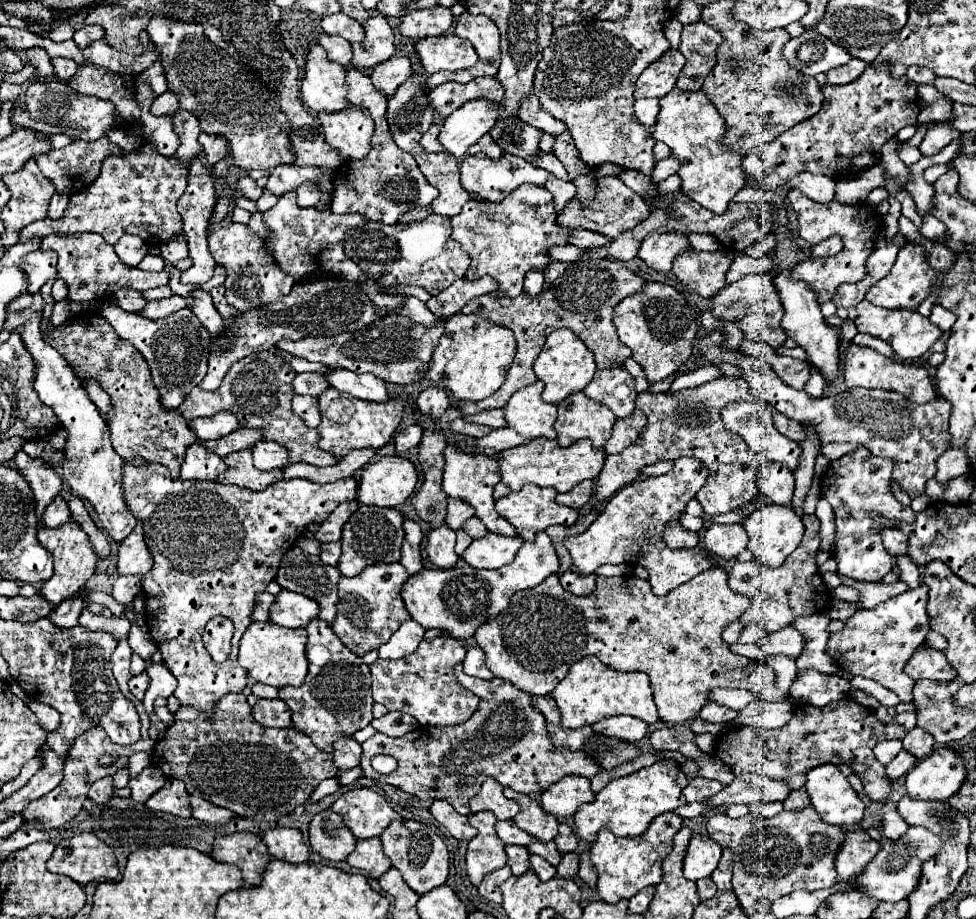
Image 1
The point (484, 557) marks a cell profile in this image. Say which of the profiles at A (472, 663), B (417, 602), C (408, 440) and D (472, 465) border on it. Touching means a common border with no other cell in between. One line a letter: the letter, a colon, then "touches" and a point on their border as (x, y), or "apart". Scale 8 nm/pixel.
A: apart
B: touches (493, 568)
C: apart
D: touches (501, 534)

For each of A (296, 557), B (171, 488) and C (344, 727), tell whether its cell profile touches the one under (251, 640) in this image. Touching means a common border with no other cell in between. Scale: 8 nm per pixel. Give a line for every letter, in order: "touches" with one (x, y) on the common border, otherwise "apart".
A: apart
B: touches (238, 653)
C: touches (294, 685)

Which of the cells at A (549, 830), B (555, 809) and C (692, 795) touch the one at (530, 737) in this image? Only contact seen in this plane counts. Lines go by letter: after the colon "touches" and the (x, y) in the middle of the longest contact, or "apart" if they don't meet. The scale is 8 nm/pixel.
A: touches (517, 791)
B: touches (566, 777)
C: apart

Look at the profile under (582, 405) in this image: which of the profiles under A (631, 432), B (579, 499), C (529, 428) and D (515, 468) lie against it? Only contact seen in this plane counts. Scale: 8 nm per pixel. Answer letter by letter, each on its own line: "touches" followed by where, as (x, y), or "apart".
A: touches (610, 433)
B: apart
C: touches (554, 421)
D: touches (578, 440)

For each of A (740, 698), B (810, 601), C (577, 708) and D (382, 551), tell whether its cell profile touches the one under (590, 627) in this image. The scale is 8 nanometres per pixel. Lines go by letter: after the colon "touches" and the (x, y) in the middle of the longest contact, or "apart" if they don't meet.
A: touches (731, 688)
B: touches (738, 592)
C: touches (615, 670)
D: apart

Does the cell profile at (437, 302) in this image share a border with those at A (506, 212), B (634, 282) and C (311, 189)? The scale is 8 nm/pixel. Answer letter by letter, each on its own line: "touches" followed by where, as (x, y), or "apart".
A: touches (488, 276)
B: touches (473, 298)
C: apart

